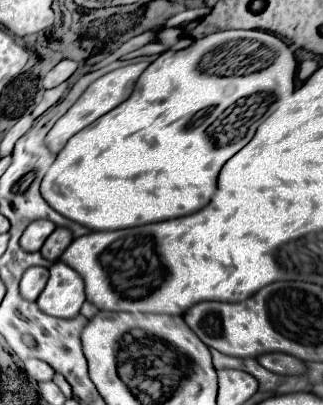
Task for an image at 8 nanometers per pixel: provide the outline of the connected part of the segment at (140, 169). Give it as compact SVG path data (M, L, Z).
M189 45L187 49L181 49L181 51L165 51L143 71L143 75L139 77L139 81L127 101L123 101L119 107L105 113L95 123L81 129L77 135L73 135L67 141L67 145L59 151L55 163L49 167L47 175L41 181L41 195L63 217L67 217L75 223L81 223L81 225L89 227L91 231L115 231L115 229L127 229L127 227L135 227L135 225L139 227L139 225L147 225L147 223L157 223L157 221L167 221L167 219L191 215L191 213L203 209L211 201L211 195L217 189L217 175L219 175L221 167L227 163L227 159L231 159L237 151L245 147L253 137L253 127L245 133L239 133L239 135L237 133L207 133L207 127L227 107L229 107L227 105L227 85L219 85L219 77L209 77L207 69L195 69L195 47L193 45Z

